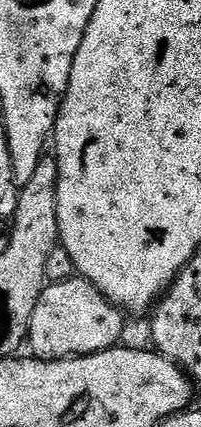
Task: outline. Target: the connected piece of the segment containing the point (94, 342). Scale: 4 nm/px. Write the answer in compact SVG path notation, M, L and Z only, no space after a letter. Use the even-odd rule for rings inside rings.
M67 279L61 283L48 283L34 305L34 317L30 317L27 346L37 359L70 359L81 355L93 355L117 346L124 335L125 312L115 307L89 279Z

